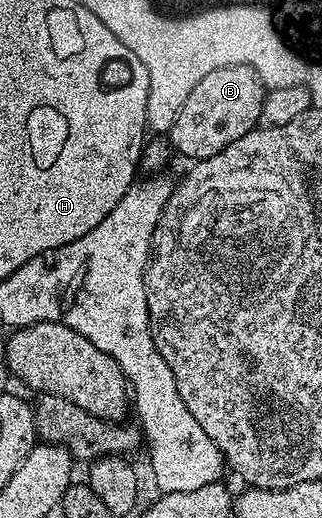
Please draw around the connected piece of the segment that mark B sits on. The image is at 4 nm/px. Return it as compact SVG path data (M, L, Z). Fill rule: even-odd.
M248 65L212 69L208 77L200 77L184 105L180 105L180 113L176 113L168 132L169 146L173 150L175 147L187 161L207 159L220 153L232 145L232 141L240 141L240 137L259 126L266 92L257 73Z

